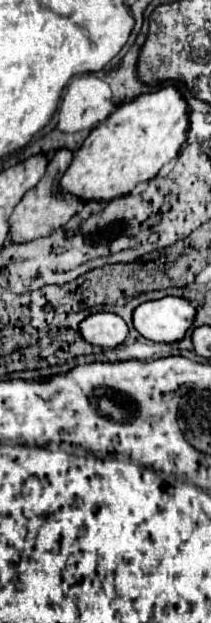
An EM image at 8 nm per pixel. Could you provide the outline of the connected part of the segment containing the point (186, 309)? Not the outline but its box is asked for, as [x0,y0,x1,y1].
[133,295,195,343]

